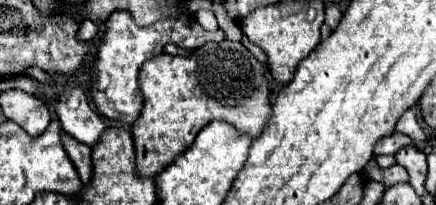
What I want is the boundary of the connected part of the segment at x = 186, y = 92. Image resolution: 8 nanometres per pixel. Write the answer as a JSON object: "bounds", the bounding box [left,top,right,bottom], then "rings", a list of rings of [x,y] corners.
{"bounds":[133,40,271,176],"rings":[[[233,40],[207,42],[201,48],[191,50],[191,54],[187,56],[159,54],[141,66],[139,84],[145,96],[145,104],[139,118],[133,124],[133,140],[137,150],[137,172],[141,176],[159,174],[185,148],[193,144],[199,130],[211,120],[227,120],[253,138],[263,134],[267,122],[271,120],[271,100],[269,100],[271,90],[263,72],[263,64],[241,42],[233,42]]]}

